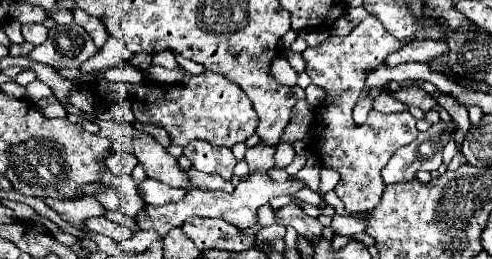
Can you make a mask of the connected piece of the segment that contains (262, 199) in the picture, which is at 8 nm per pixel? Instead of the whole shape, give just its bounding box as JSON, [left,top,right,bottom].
[137,171,305,237]

